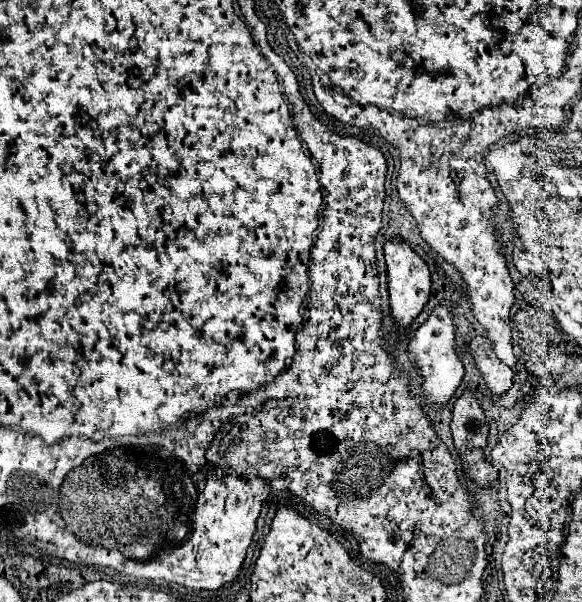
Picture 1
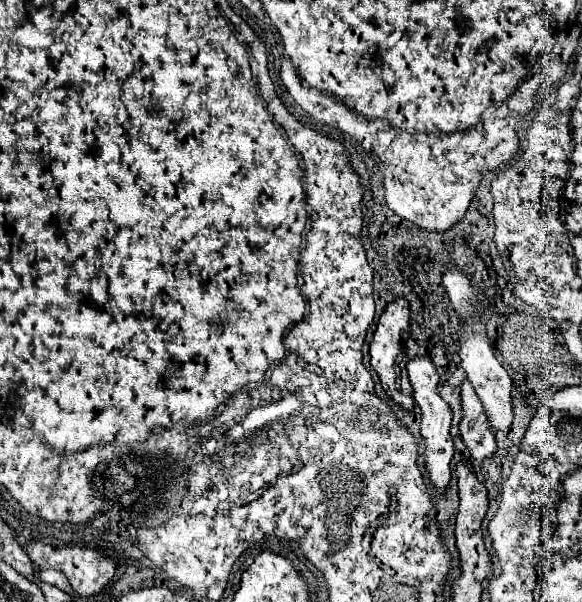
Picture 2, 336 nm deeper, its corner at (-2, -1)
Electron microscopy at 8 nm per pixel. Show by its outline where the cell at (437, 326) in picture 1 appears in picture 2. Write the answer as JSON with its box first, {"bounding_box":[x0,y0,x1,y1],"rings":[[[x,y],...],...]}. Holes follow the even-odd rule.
{"bounding_box":[407,355,453,491],"rings":[[[415,355],[409,363],[407,363],[407,373],[409,373],[409,381],[413,385],[413,399],[421,409],[421,437],[425,441],[425,463],[427,463],[427,471],[429,471],[429,479],[431,483],[439,489],[445,491],[445,487],[449,485],[451,479],[451,471],[449,471],[449,463],[453,457],[453,441],[451,441],[451,421],[453,421],[453,413],[451,407],[441,399],[437,385],[439,385],[439,373],[433,365],[433,361],[425,355]]]}

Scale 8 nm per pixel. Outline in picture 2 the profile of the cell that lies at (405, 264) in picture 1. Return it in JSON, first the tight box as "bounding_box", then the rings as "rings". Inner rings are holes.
{"bounding_box":[369,297,413,409],"rings":[[[397,297],[393,303],[389,303],[385,307],[385,311],[383,311],[379,323],[377,323],[375,337],[371,341],[371,349],[369,349],[369,353],[371,353],[371,367],[377,371],[385,393],[395,403],[399,403],[403,409],[413,409],[413,387],[411,387],[407,371],[405,371],[407,357],[401,357],[405,353],[401,331],[409,329],[409,319],[411,319],[411,305],[409,305],[409,301],[405,297]]]}

